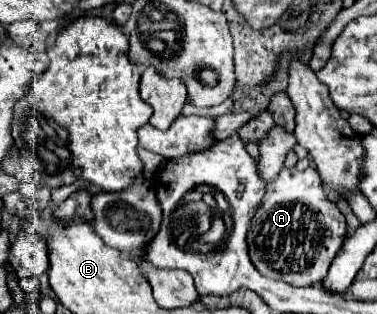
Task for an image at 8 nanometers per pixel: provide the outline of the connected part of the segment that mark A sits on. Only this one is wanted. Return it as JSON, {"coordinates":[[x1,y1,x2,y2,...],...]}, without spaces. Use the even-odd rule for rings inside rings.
{"coordinates":[[283,167,251,219,247,233,249,255,255,269,269,277,287,281,289,285,311,287,325,279,331,261,345,241,345,217,327,197,321,179,313,167,305,171]]}

